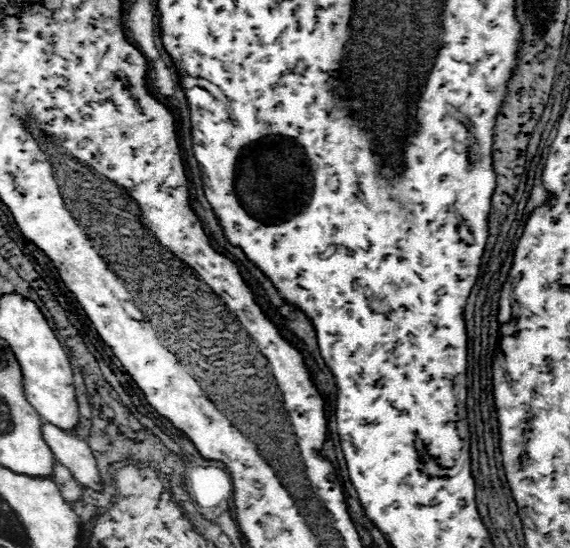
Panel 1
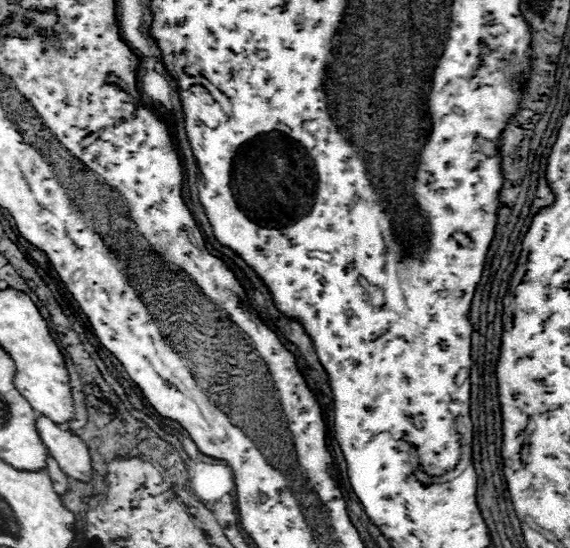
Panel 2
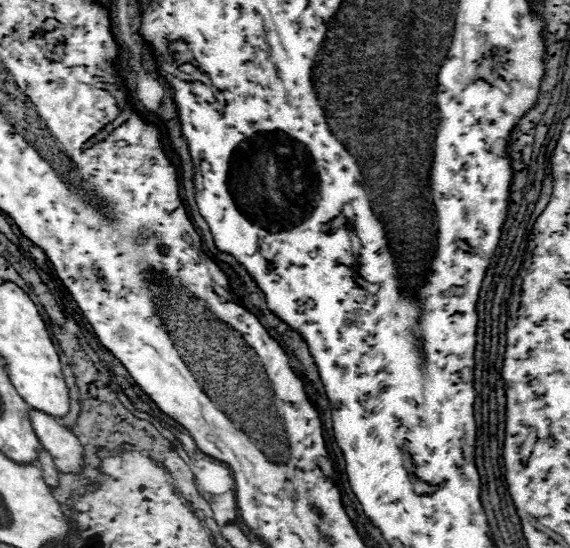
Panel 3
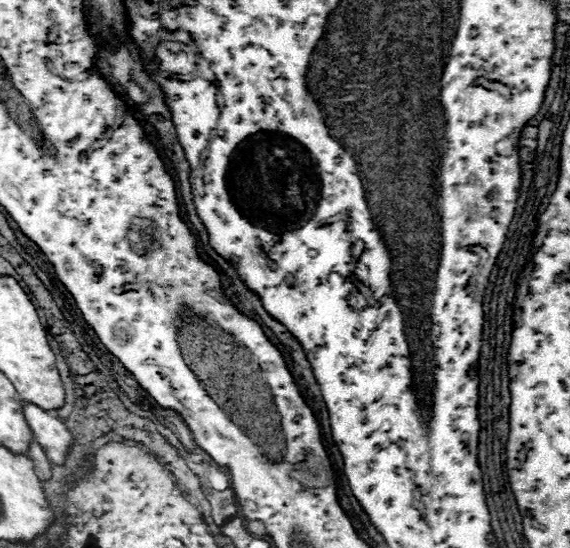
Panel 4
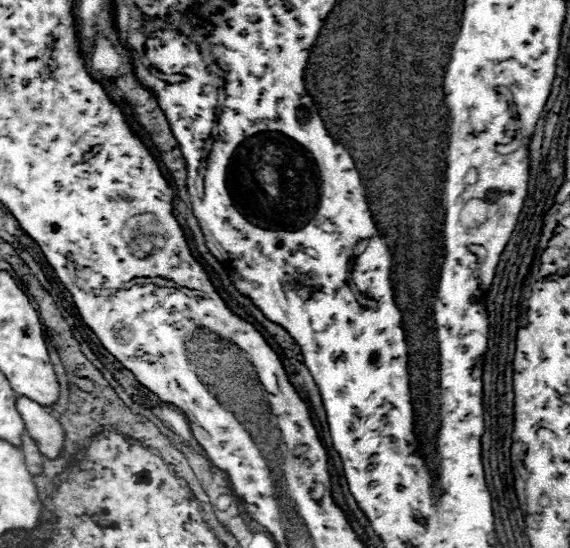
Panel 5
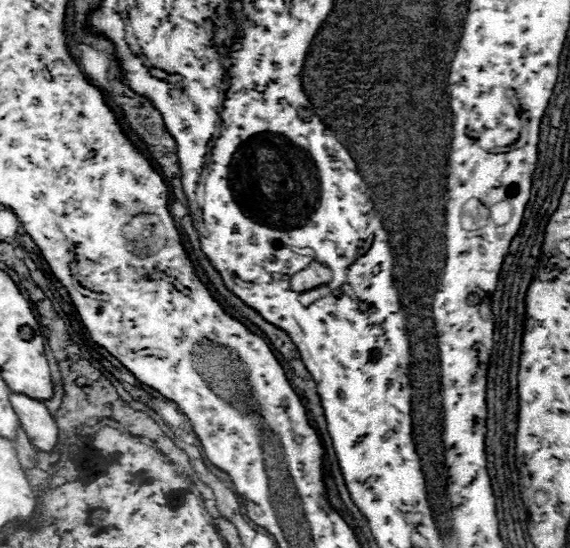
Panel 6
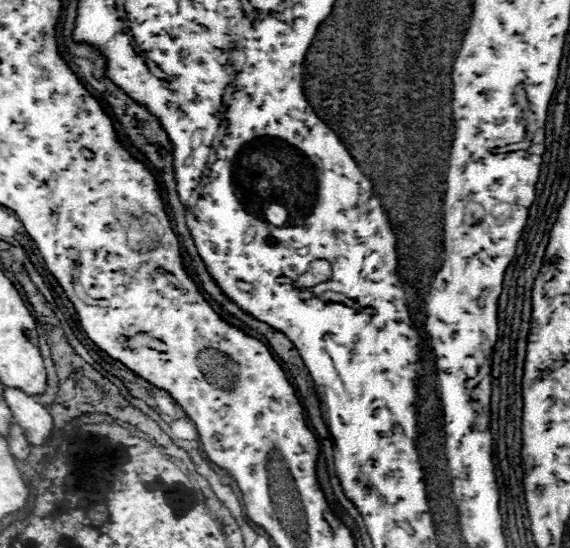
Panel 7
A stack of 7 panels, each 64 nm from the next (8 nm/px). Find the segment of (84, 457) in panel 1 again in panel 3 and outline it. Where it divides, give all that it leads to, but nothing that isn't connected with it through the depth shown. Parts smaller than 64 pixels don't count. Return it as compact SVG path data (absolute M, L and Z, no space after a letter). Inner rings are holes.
M38 410L30 412L30 420L40 444L44 446L44 450L50 452L60 472L82 472L84 448L70 430L60 426L56 418Z

